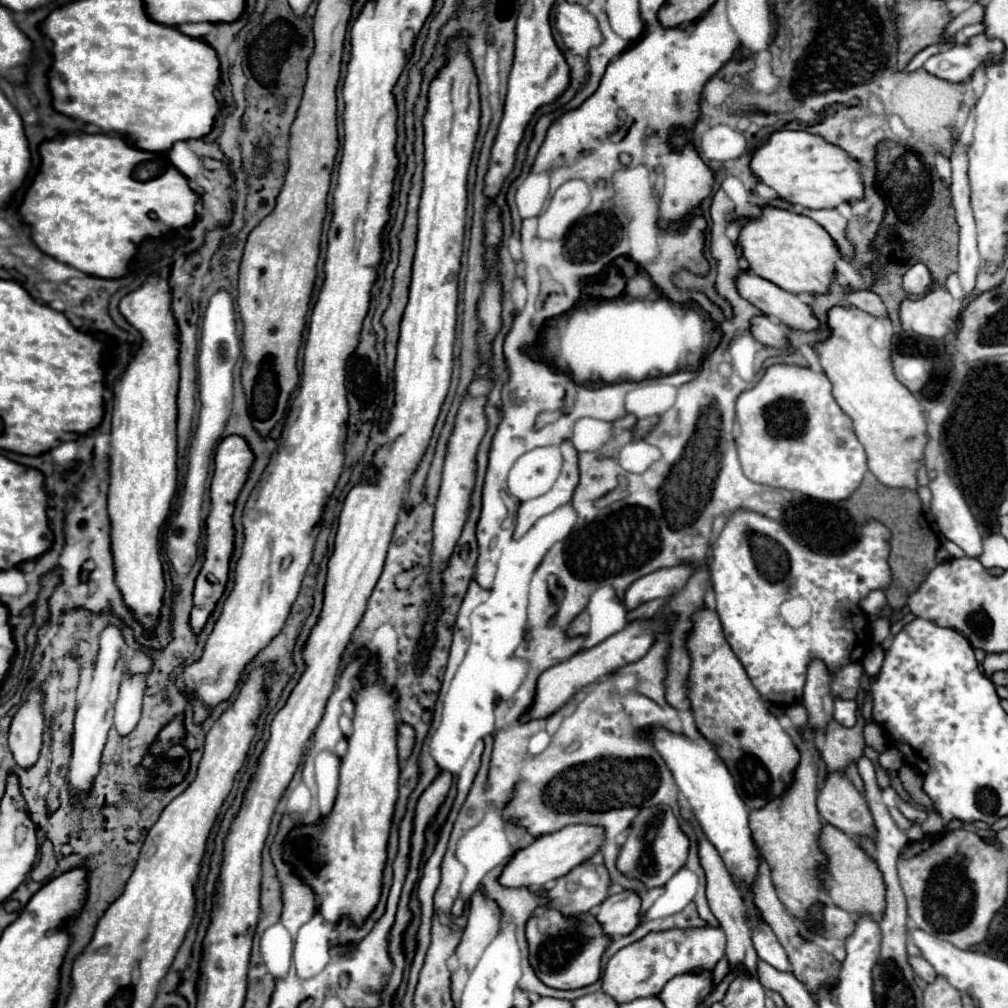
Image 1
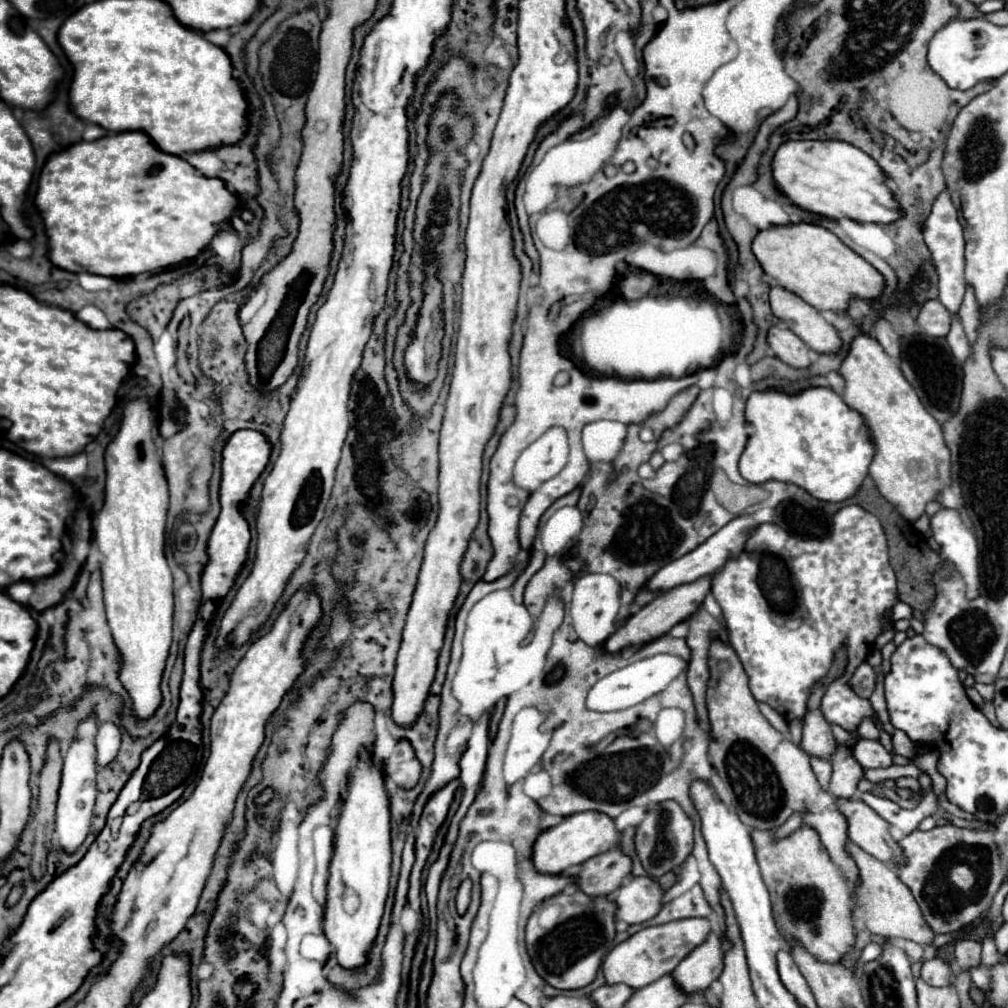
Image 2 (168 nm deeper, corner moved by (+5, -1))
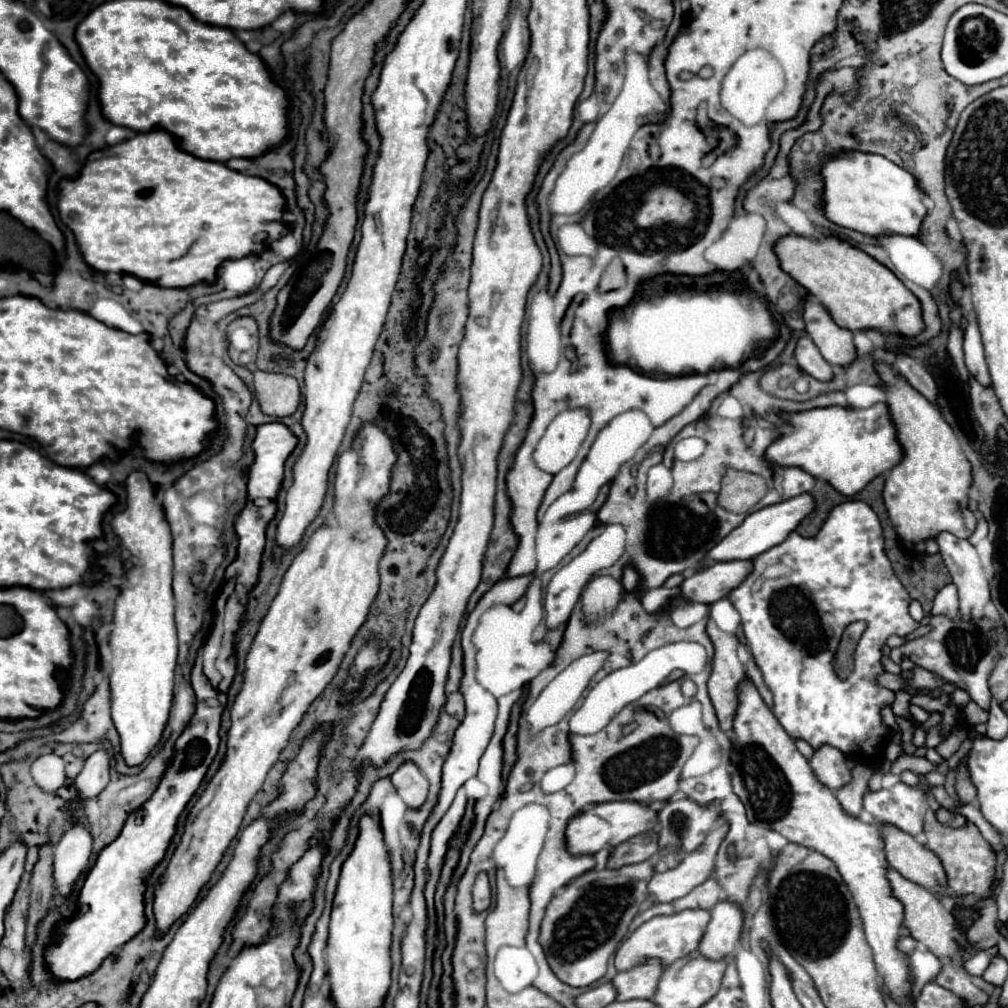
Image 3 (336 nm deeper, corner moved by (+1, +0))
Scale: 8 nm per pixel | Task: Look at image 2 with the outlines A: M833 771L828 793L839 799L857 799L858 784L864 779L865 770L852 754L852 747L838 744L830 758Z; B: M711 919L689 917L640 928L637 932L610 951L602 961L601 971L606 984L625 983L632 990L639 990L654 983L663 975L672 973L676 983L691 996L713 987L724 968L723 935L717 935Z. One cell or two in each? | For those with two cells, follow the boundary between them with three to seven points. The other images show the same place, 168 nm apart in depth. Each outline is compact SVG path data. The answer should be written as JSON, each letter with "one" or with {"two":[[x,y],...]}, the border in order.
{"A":"one","B":{"two":[[714,929],[692,950],[672,972]]}}

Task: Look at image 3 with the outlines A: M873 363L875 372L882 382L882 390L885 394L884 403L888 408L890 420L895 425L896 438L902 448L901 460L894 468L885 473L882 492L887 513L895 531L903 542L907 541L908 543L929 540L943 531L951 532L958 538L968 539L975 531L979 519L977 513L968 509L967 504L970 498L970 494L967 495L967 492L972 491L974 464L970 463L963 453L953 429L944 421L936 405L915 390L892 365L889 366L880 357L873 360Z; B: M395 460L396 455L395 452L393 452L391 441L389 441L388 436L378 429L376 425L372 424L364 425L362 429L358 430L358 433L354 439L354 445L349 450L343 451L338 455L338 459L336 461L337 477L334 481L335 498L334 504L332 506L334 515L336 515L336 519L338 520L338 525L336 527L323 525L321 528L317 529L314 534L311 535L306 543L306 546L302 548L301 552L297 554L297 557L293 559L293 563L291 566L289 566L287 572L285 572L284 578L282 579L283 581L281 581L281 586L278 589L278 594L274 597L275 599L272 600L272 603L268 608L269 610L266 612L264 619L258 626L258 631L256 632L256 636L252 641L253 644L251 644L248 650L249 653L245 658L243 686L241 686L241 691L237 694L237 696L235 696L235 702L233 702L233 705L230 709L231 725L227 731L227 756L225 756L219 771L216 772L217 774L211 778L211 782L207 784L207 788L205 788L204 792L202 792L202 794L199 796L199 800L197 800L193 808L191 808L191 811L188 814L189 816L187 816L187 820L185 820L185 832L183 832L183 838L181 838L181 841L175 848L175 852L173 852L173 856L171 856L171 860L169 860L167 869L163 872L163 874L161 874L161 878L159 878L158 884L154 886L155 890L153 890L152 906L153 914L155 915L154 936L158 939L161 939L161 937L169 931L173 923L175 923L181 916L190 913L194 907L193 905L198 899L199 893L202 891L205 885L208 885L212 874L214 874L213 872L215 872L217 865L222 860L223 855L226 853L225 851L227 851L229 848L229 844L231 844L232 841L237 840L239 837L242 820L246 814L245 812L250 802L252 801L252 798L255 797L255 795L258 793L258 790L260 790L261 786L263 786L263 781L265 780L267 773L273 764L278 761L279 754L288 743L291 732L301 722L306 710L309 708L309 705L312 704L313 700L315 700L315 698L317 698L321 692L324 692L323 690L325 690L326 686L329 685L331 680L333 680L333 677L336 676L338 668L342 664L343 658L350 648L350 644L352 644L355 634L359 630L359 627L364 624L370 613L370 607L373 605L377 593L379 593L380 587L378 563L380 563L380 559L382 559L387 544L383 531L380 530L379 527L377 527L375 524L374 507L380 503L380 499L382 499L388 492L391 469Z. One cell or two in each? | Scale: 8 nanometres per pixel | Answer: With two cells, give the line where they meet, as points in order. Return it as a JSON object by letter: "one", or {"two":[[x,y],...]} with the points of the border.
{"A":"one","B":"one"}

